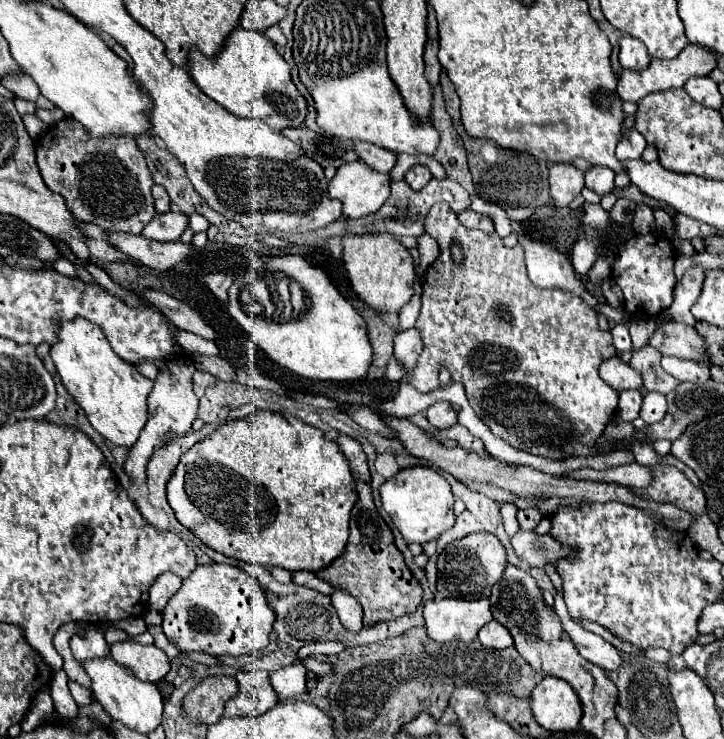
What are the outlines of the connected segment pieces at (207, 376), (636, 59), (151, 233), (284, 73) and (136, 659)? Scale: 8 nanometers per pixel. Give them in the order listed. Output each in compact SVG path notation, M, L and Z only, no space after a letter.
M195 371L193 374L193 383L195 384L194 390L197 397L201 398L207 387L213 385L215 382L216 378L212 374L204 371Z
M625 34L619 38L619 62L623 68L643 70L647 68L647 62L651 62L651 58L641 40L635 40L633 36Z
M165 212L165 214L155 214L153 220L143 228L143 236L149 240L157 242L177 242L181 234L187 230L187 216L185 214L175 214L175 212Z
M239 26L227 36L223 48L215 56L205 56L201 50L191 48L187 56L187 70L201 92L235 116L265 120L275 130L301 126L305 120L307 104L291 82L291 68L263 32Z
M125 640L111 646L111 658L131 670L137 680L157 682L169 672L169 658L157 646L143 646L135 640Z

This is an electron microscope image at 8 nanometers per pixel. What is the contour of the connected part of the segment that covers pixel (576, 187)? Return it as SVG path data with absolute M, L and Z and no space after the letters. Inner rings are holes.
M553 164L549 168L549 194L555 208L565 208L583 190L583 172L573 164Z

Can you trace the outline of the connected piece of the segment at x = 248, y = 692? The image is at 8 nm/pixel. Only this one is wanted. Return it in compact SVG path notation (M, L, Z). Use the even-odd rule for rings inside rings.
M251 668L237 672L239 694L235 704L227 704L223 716L259 716L277 704L277 692L269 682L269 672Z

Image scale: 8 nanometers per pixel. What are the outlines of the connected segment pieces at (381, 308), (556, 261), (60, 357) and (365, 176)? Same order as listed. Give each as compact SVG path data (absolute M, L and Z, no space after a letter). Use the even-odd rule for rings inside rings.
M387 234L375 236L345 236L343 238L343 264L349 274L349 282L359 296L373 312L399 314L401 308L413 296L415 282L415 264L407 250Z
M517 228L519 242L525 250L525 262L527 262L527 272L529 280L537 288L553 288L553 290L563 290L571 292L575 296L581 296L585 292L585 284L581 278L575 274L571 262L551 248L549 244L531 240L529 236L523 234L521 228Z
M75 318L59 324L59 342L51 346L55 368L77 404L85 410L91 426L115 446L131 448L147 422L147 394L153 380L139 374L135 364L121 360L97 324Z
M361 160L343 164L327 186L329 198L343 204L347 218L363 218L377 212L389 198L389 174L367 168Z

